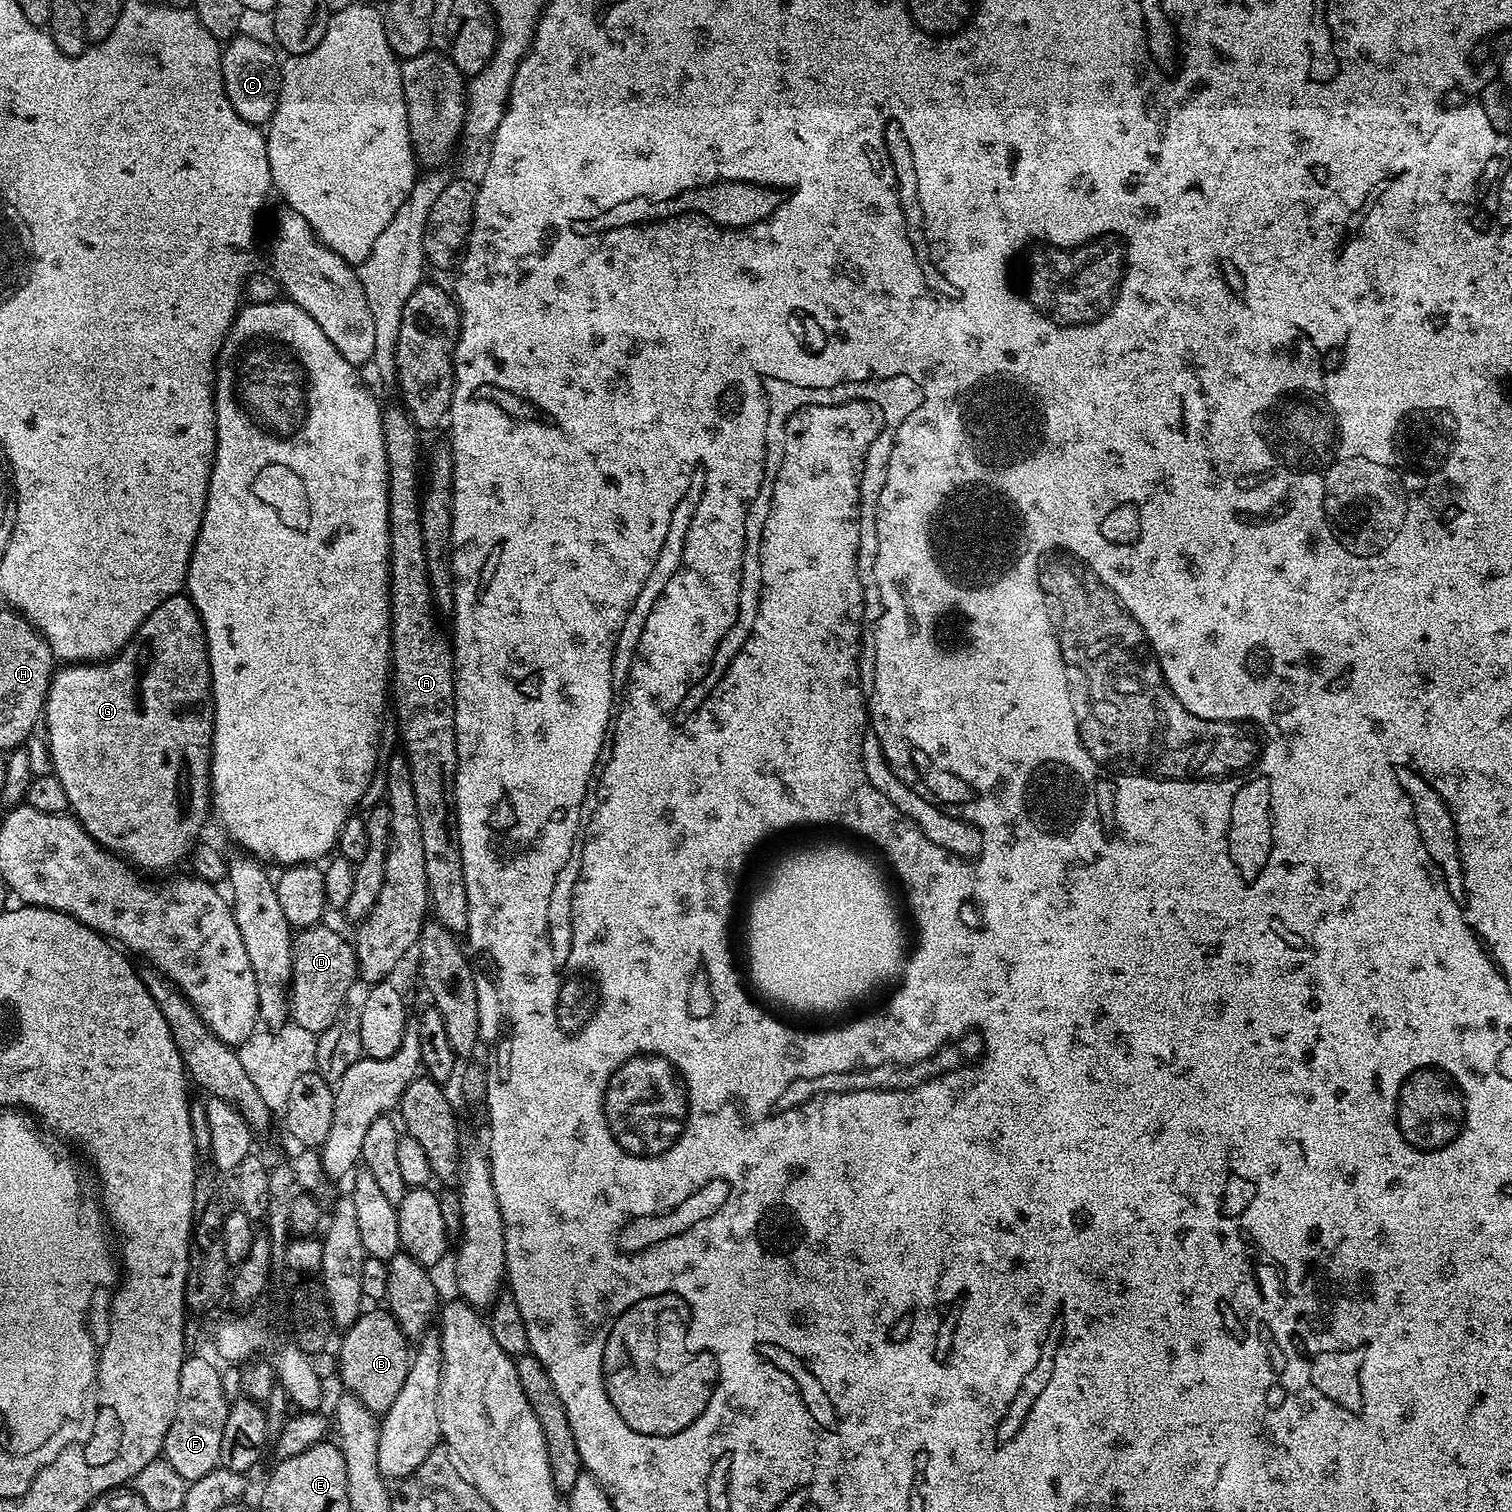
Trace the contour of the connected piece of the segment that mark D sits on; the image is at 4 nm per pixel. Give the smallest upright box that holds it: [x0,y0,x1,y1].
[288,926,358,1034]

